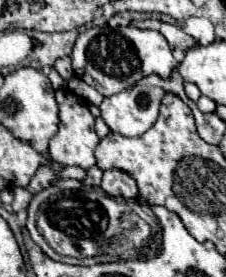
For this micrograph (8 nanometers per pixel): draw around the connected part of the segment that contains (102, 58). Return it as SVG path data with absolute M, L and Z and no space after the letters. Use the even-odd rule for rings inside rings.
M133 26L125 28L89 28L79 34L73 52L71 62L75 76L93 86L103 96L119 94L127 88L131 88L135 82L139 82L143 76L159 74L167 78L177 64L167 40L155 32L155 30L139 30Z

